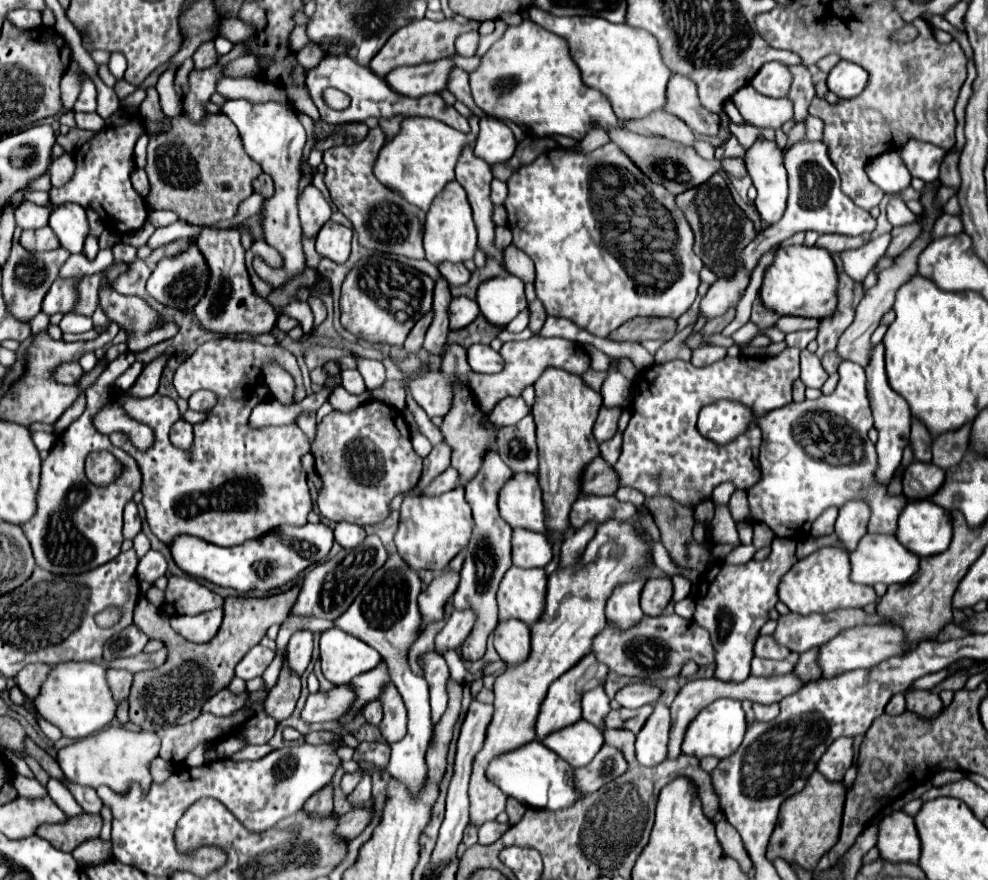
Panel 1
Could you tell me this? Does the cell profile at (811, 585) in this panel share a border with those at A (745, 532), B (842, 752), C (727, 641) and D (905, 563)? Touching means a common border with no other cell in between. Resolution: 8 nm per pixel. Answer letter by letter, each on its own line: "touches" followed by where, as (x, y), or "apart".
A: apart
B: apart
C: touches (781, 578)
D: touches (851, 579)

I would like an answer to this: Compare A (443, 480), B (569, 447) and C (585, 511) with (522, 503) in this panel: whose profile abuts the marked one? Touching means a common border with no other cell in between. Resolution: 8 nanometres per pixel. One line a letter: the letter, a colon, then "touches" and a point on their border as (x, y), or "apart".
A: apart
B: touches (542, 502)
C: apart

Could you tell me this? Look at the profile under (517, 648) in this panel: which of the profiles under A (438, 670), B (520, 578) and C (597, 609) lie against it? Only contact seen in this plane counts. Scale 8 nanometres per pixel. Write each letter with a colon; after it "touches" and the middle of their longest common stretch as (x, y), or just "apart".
A: apart
B: touches (517, 619)
C: touches (527, 654)

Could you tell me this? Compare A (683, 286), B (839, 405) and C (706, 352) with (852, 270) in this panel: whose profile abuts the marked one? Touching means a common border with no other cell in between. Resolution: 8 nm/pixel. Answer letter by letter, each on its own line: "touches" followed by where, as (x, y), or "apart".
A: apart
B: apart
C: apart

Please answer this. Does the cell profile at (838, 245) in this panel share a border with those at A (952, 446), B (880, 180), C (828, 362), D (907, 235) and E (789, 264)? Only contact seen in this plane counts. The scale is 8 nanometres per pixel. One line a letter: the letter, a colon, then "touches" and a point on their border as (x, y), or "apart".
A: apart
B: apart
C: apart
D: apart
E: touches (823, 249)

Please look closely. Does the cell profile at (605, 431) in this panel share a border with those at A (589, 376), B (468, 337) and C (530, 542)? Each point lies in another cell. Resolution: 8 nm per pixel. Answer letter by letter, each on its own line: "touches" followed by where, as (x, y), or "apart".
A: apart
B: apart
C: apart

